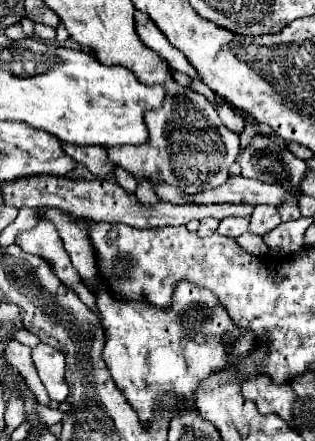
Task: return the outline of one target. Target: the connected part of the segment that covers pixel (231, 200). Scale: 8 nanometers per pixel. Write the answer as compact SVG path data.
M230 176L222 186L202 192L202 194L194 194L188 196L188 200L192 204L220 204L220 202L228 202L228 204L240 204L240 202L248 202L248 204L272 204L278 206L284 198L298 194L296 190L284 190L278 184L266 184L260 180L250 180L250 178L242 178L242 176Z

